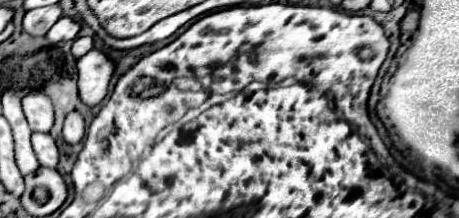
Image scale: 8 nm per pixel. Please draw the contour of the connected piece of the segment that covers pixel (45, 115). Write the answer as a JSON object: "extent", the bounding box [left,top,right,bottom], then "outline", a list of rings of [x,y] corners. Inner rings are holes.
{"extent":[23,91,53,133],"outline":[[[35,91],[35,93],[25,95],[23,97],[23,111],[25,111],[25,117],[27,117],[33,131],[41,131],[41,133],[51,131],[51,127],[53,127],[53,105],[45,93]]]}

